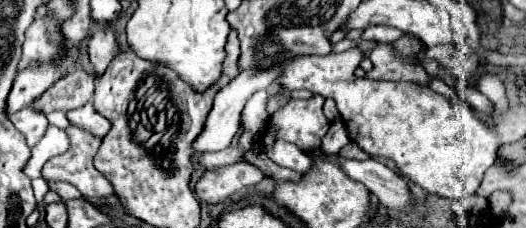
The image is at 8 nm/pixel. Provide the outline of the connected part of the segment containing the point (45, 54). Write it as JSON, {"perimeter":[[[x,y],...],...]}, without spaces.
{"perimeter":[[[51,18],[35,20],[25,32],[25,44],[18,67],[26,68],[32,61],[53,62],[61,54],[61,34],[57,32],[59,22]]]}

